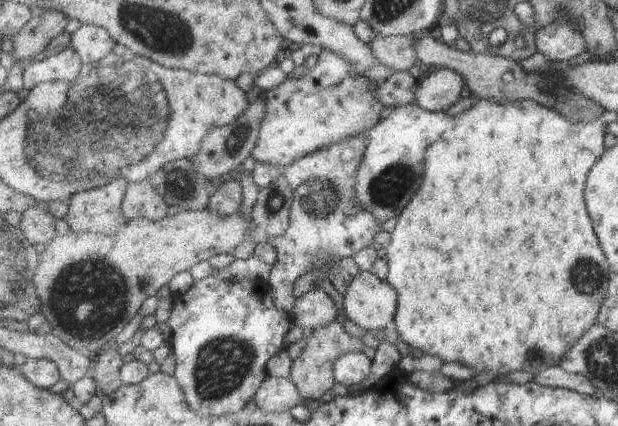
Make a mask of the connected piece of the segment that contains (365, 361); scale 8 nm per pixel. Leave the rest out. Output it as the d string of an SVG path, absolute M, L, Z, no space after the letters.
M347 353L336 362L336 382L348 387L361 386L373 374L374 360L365 353Z

